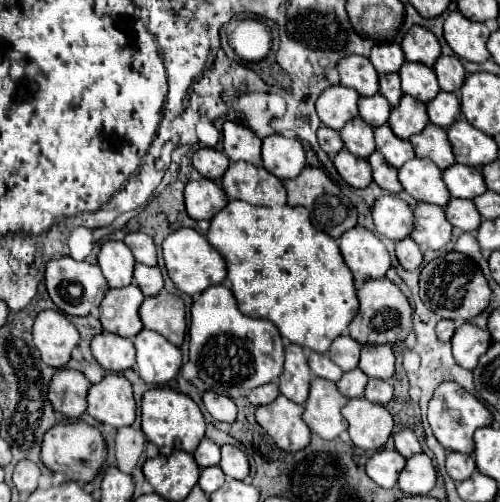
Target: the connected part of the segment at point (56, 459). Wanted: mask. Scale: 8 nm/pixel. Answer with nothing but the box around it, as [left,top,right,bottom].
[41,422,107,486]

